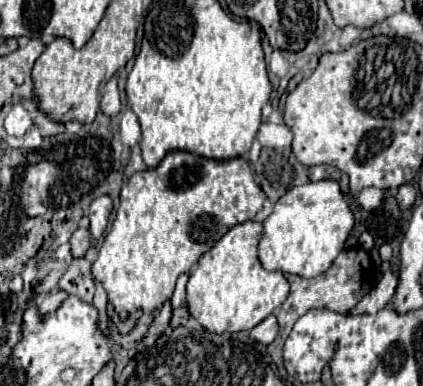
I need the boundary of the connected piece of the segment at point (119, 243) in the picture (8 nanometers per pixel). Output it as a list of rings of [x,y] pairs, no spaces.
[[[171,152],[155,170],[137,172],[123,186],[121,206],[101,244],[99,258],[93,262],[91,274],[105,288],[121,320],[127,320],[139,308],[145,312],[161,310],[163,302],[173,294],[177,276],[189,272],[229,228],[255,220],[255,214],[263,208],[263,200],[265,194],[255,184],[251,164],[245,158],[215,162],[189,152]]]

